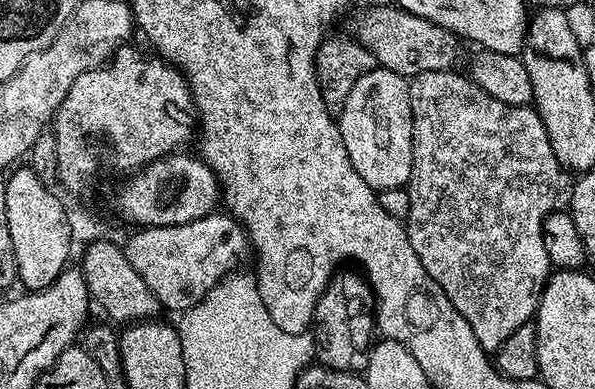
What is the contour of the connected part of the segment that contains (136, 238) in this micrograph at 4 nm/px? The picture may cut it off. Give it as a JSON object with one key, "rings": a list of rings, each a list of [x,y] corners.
{"rings":[[[225,212],[191,220],[191,224],[147,226],[132,232],[123,242],[127,260],[166,311],[184,312],[202,302],[211,288],[238,269],[237,262],[243,261],[245,253],[248,255],[251,250],[245,227]]]}

